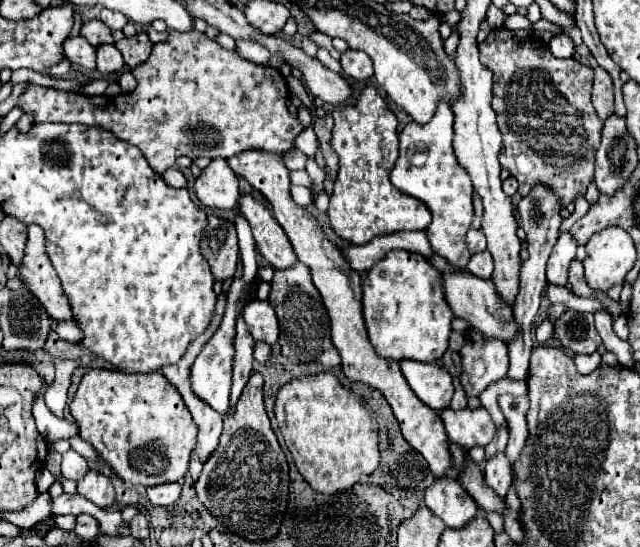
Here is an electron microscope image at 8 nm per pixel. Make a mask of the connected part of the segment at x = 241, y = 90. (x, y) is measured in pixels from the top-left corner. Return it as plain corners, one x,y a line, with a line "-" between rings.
170,31
170,39
156,43
148,61
132,69
138,85
132,93
120,93
116,97
88,97
76,91
58,91
52,87
42,87
28,83
24,93
18,97
18,107
34,119
34,123
60,121
60,123
82,123
96,125
116,133
122,141
128,141
144,153
150,167
162,175
168,167
174,165
176,157
188,155
190,159
198,157
232,157
246,149
264,149
264,151
288,151
292,149
294,137
304,129
302,123
290,117
286,99
290,91
282,73
270,65
256,65
242,59
236,51
228,51
216,41
208,39
200,31
176,33

